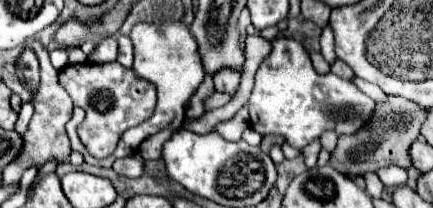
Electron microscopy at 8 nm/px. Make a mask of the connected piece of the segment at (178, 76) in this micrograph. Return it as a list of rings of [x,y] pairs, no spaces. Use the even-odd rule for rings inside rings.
[[[175,21],[175,23],[167,23],[167,25],[147,25],[147,23],[139,23],[133,27],[131,31],[131,41],[135,45],[135,63],[133,63],[133,71],[139,75],[139,77],[145,77],[149,81],[155,83],[157,87],[157,107],[155,107],[155,113],[151,119],[147,119],[145,123],[137,125],[137,127],[131,127],[127,129],[123,135],[121,135],[121,141],[117,143],[117,149],[105,157],[105,159],[95,159],[87,153],[87,149],[81,145],[81,139],[77,137],[77,127],[85,118],[85,111],[79,110],[80,107],[75,107],[69,123],[67,123],[67,135],[71,139],[71,149],[75,151],[81,151],[85,155],[85,161],[89,165],[99,165],[99,167],[111,167],[115,159],[121,159],[121,157],[127,157],[127,155],[133,155],[135,149],[139,147],[139,143],[145,139],[145,137],[151,137],[155,135],[157,131],[161,129],[167,129],[167,127],[173,127],[173,129],[179,129],[183,125],[183,117],[185,117],[185,105],[189,103],[189,99],[195,95],[197,87],[201,85],[203,77],[205,77],[205,71],[201,67],[201,61],[199,61],[199,55],[197,55],[197,45],[195,45],[195,39],[191,37],[189,33],[189,27],[181,21]]]

